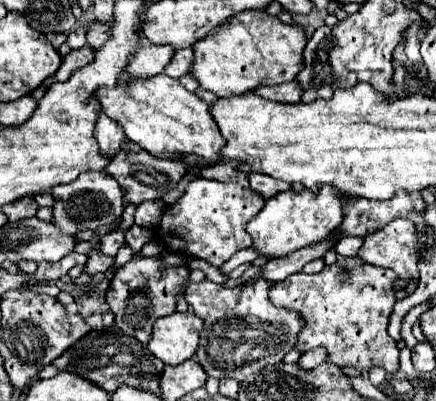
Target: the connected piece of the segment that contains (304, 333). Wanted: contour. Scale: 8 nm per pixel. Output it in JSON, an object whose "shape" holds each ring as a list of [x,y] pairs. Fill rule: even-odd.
{"shape":[[[360,258],[344,260],[332,266],[324,266],[318,274],[292,274],[270,288],[270,302],[286,310],[294,310],[302,320],[304,328],[298,332],[294,350],[306,352],[312,348],[326,348],[326,360],[340,368],[356,368],[362,374],[372,368],[384,368],[386,372],[398,370],[398,348],[388,336],[386,328],[396,304],[394,282],[398,276],[394,270],[378,268],[362,262]]]}

